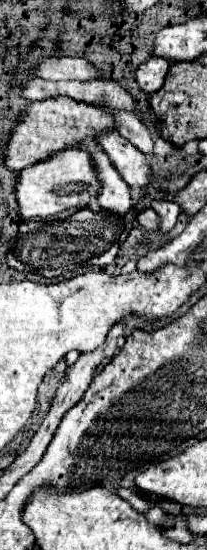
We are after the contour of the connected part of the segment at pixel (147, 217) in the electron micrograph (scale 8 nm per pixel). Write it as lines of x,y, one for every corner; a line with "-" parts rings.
148,208
140,213
137,216
137,222
142,229
158,232
160,220
157,213
152,208

